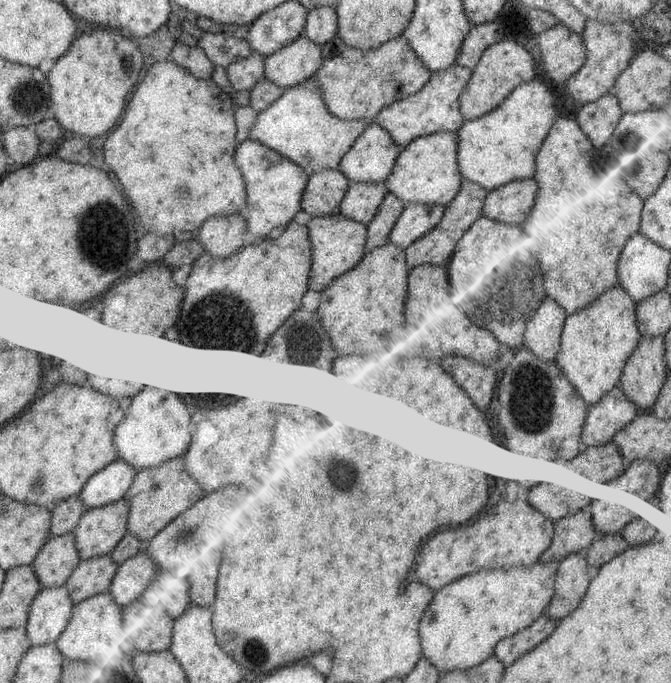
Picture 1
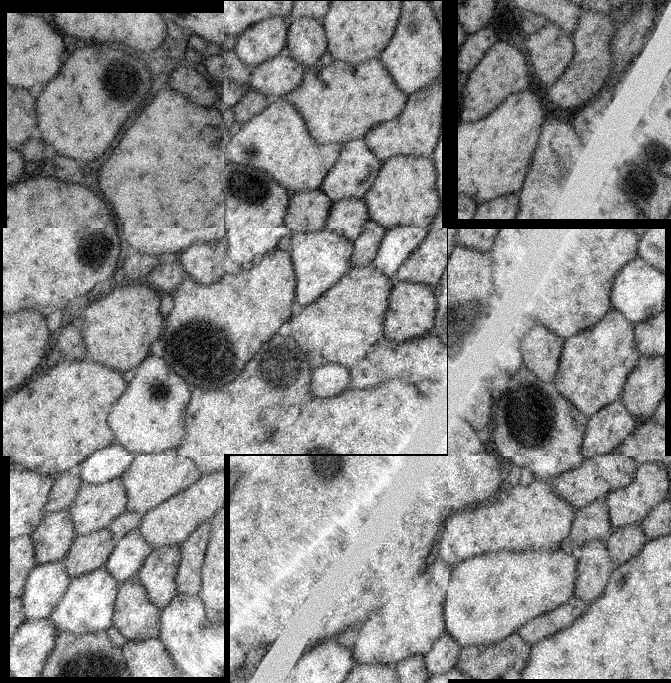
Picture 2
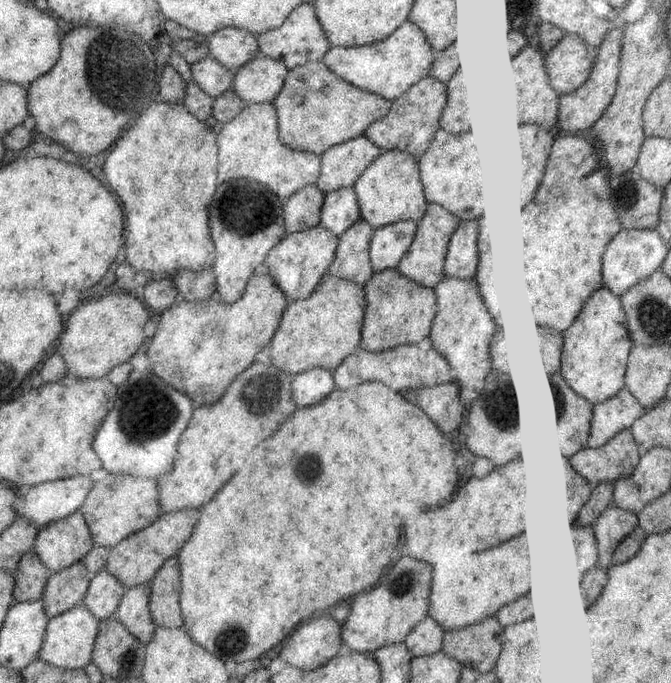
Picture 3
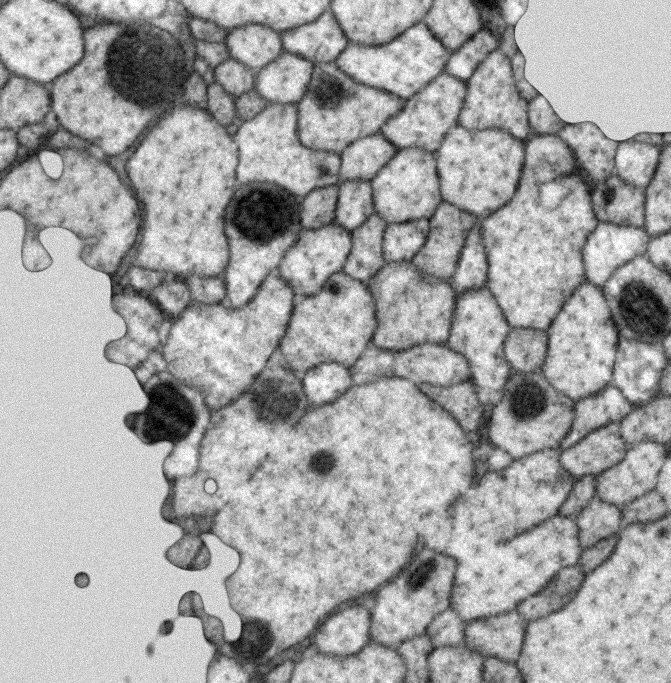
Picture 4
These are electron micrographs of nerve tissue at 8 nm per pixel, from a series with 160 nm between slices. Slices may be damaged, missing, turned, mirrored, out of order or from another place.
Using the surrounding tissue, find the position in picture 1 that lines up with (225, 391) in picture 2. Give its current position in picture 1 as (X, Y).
(230, 416)

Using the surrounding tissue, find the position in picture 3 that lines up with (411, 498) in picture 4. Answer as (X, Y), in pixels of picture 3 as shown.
(388, 500)

